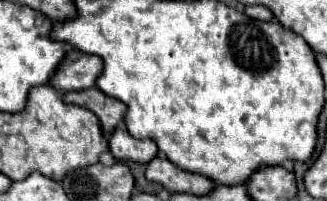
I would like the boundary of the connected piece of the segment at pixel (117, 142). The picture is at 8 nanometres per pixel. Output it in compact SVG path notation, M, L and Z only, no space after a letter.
M119 124L115 128L115 132L109 138L109 150L117 160L133 160L133 162L141 162L147 164L159 150L157 144L153 144L153 140L137 140L133 138L125 124Z

